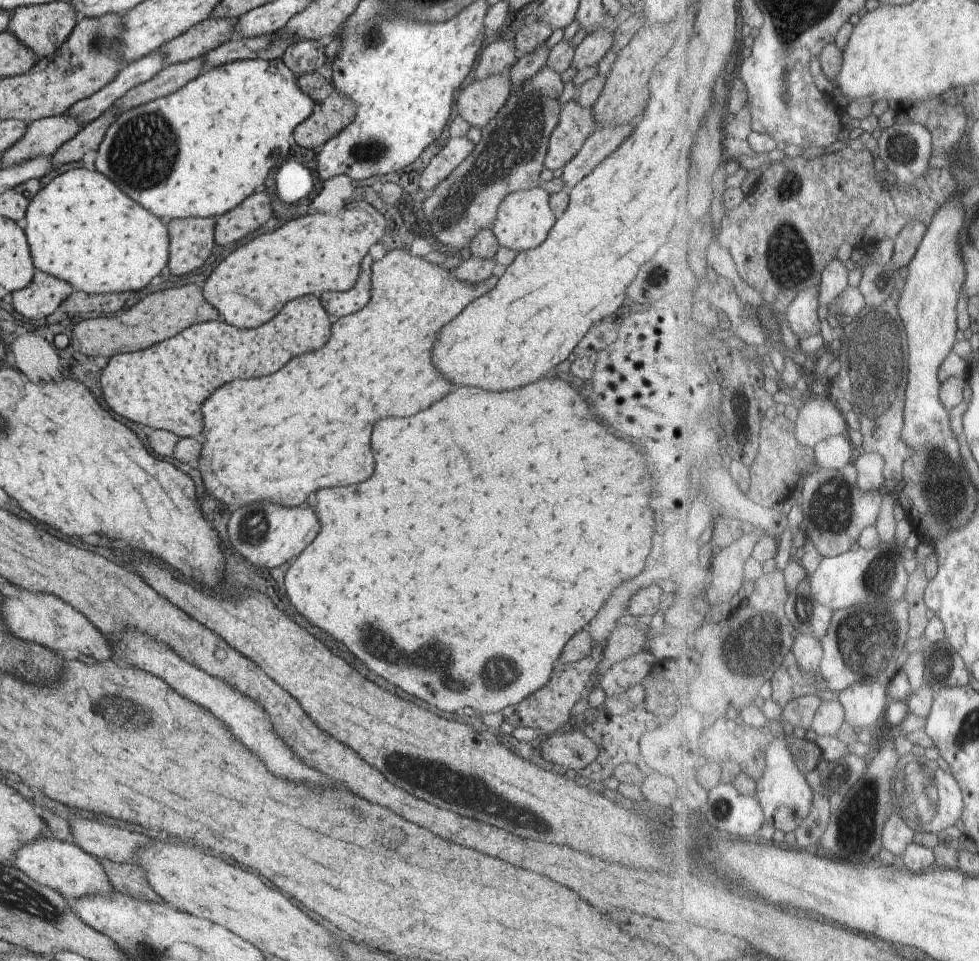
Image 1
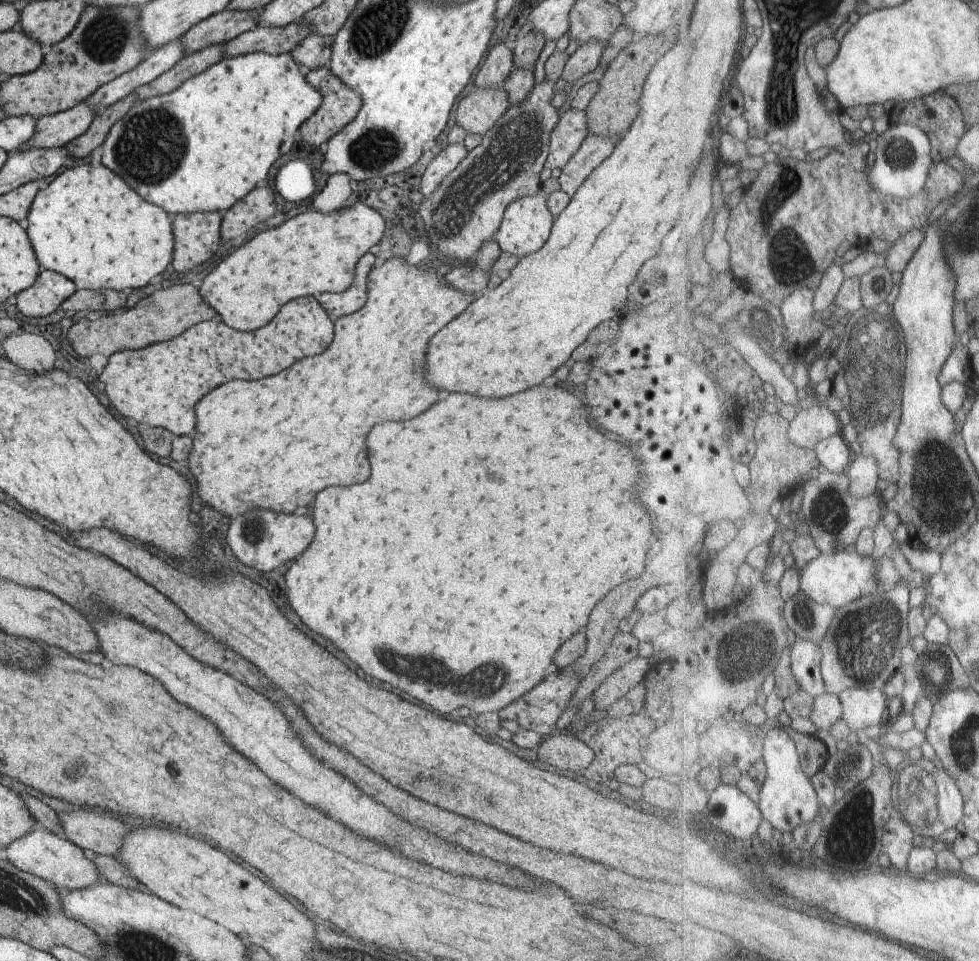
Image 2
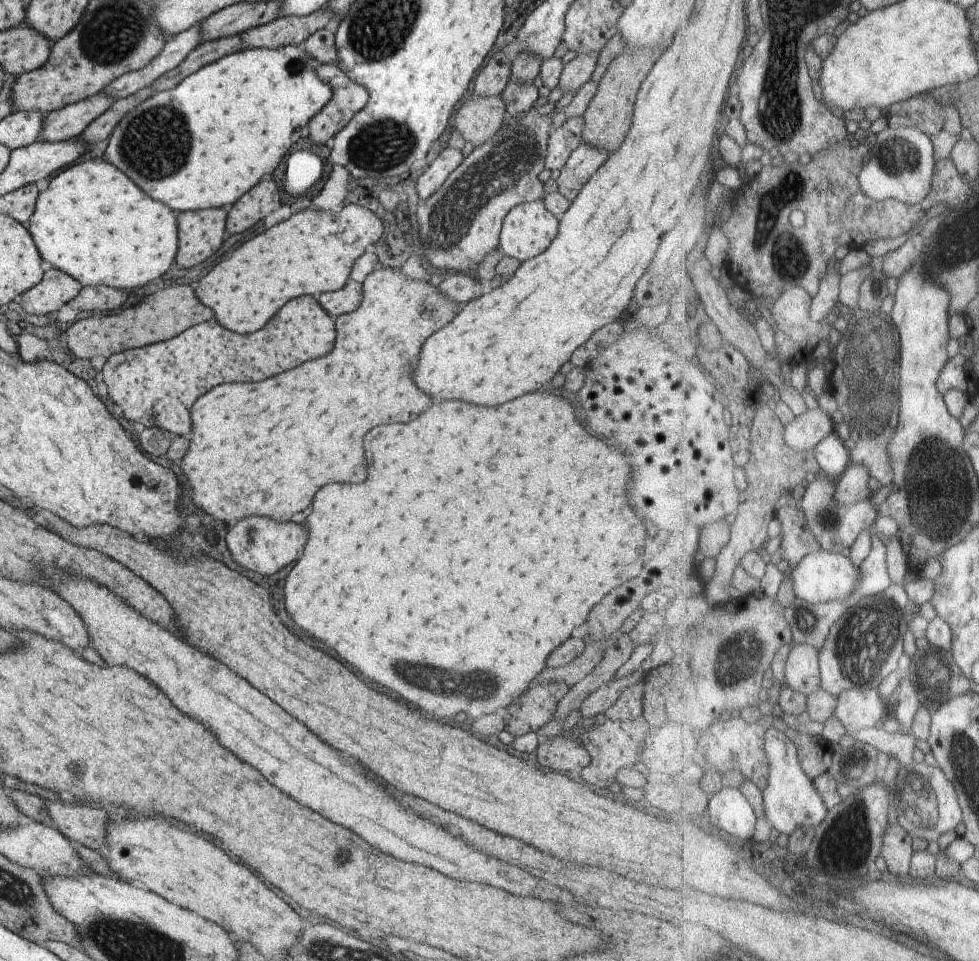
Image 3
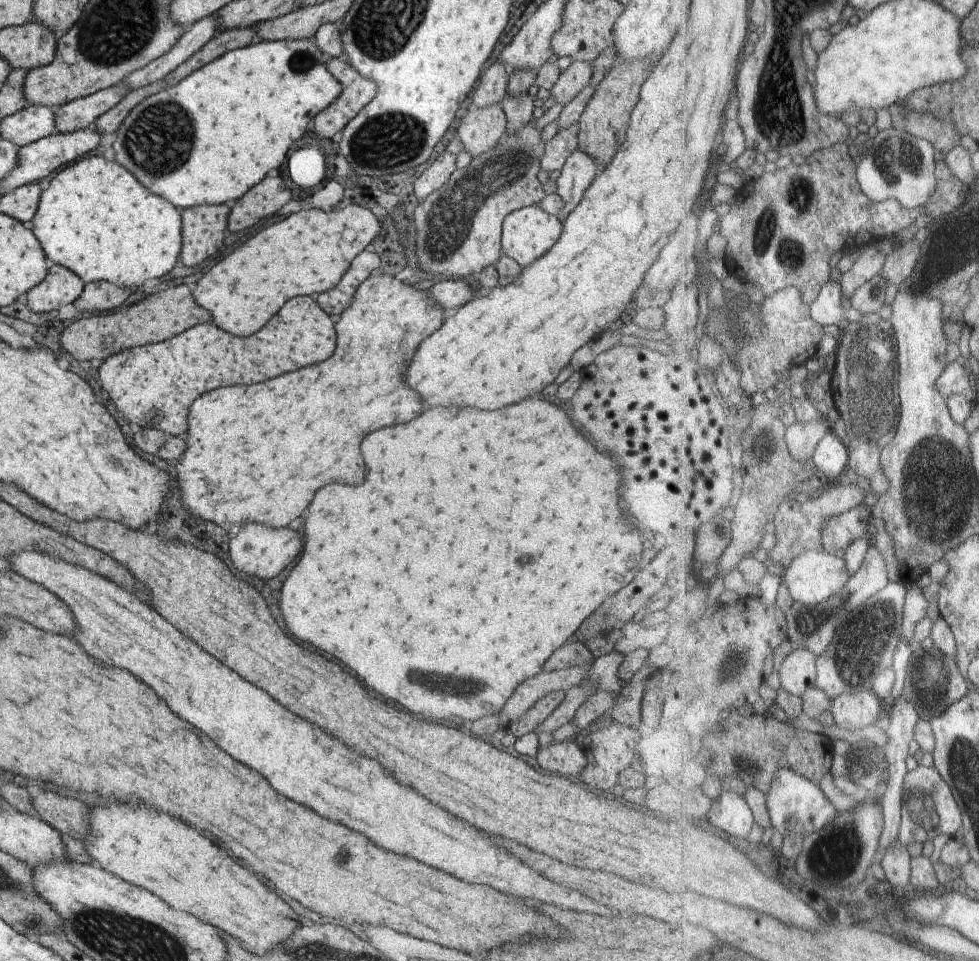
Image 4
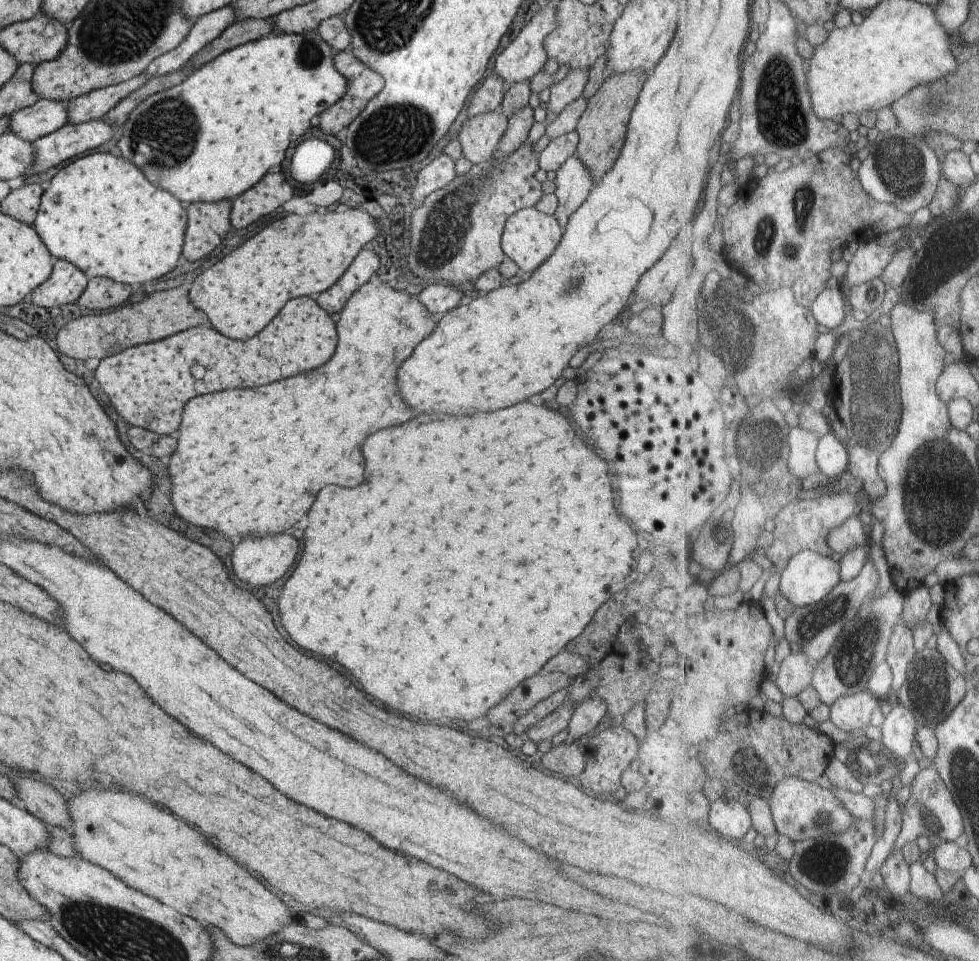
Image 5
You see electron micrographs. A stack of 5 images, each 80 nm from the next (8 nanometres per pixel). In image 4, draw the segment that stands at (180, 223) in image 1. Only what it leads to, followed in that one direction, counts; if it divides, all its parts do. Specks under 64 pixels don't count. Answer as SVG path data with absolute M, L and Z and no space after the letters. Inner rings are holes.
M199 205L180 210L182 244L179 259L183 266L197 266L210 254L215 254L223 234L230 206Z

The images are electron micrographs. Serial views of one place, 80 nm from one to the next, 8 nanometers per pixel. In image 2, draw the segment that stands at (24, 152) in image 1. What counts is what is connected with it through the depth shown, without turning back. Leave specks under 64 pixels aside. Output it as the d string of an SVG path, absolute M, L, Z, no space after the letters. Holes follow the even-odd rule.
M80 103L65 111L44 115L36 120L35 134L20 150L58 148L78 138L96 117L95 110Z

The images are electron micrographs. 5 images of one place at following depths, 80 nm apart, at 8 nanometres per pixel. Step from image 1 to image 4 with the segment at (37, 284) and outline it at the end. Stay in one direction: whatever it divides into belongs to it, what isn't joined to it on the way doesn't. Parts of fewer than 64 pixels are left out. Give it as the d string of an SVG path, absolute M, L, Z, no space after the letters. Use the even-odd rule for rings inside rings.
M53 265L45 278L26 292L26 308L31 312L49 312L72 303L81 294L84 282L70 270Z

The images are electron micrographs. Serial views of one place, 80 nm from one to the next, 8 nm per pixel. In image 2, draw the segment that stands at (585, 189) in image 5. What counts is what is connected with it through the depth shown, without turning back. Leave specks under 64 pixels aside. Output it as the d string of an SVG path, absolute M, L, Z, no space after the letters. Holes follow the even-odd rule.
M588 135L561 169L557 178L558 189L571 198L575 190L583 184L583 180L603 162L603 158L611 154L617 140L617 137L612 139L607 136Z

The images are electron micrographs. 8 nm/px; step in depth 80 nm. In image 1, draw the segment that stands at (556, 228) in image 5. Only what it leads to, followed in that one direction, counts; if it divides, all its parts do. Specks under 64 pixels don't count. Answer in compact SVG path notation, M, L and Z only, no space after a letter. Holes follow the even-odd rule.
M541 184L529 190L515 190L507 194L499 204L496 222L491 228L498 246L513 250L516 254L539 246L556 220L549 209L548 196Z

